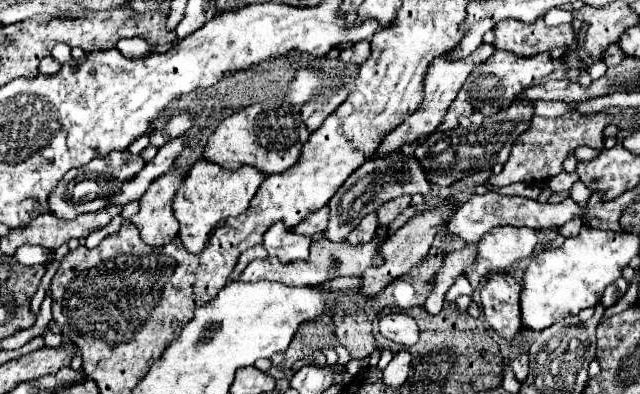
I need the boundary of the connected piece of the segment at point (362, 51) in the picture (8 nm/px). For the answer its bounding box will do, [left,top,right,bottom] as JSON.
[338,40,370,66]

